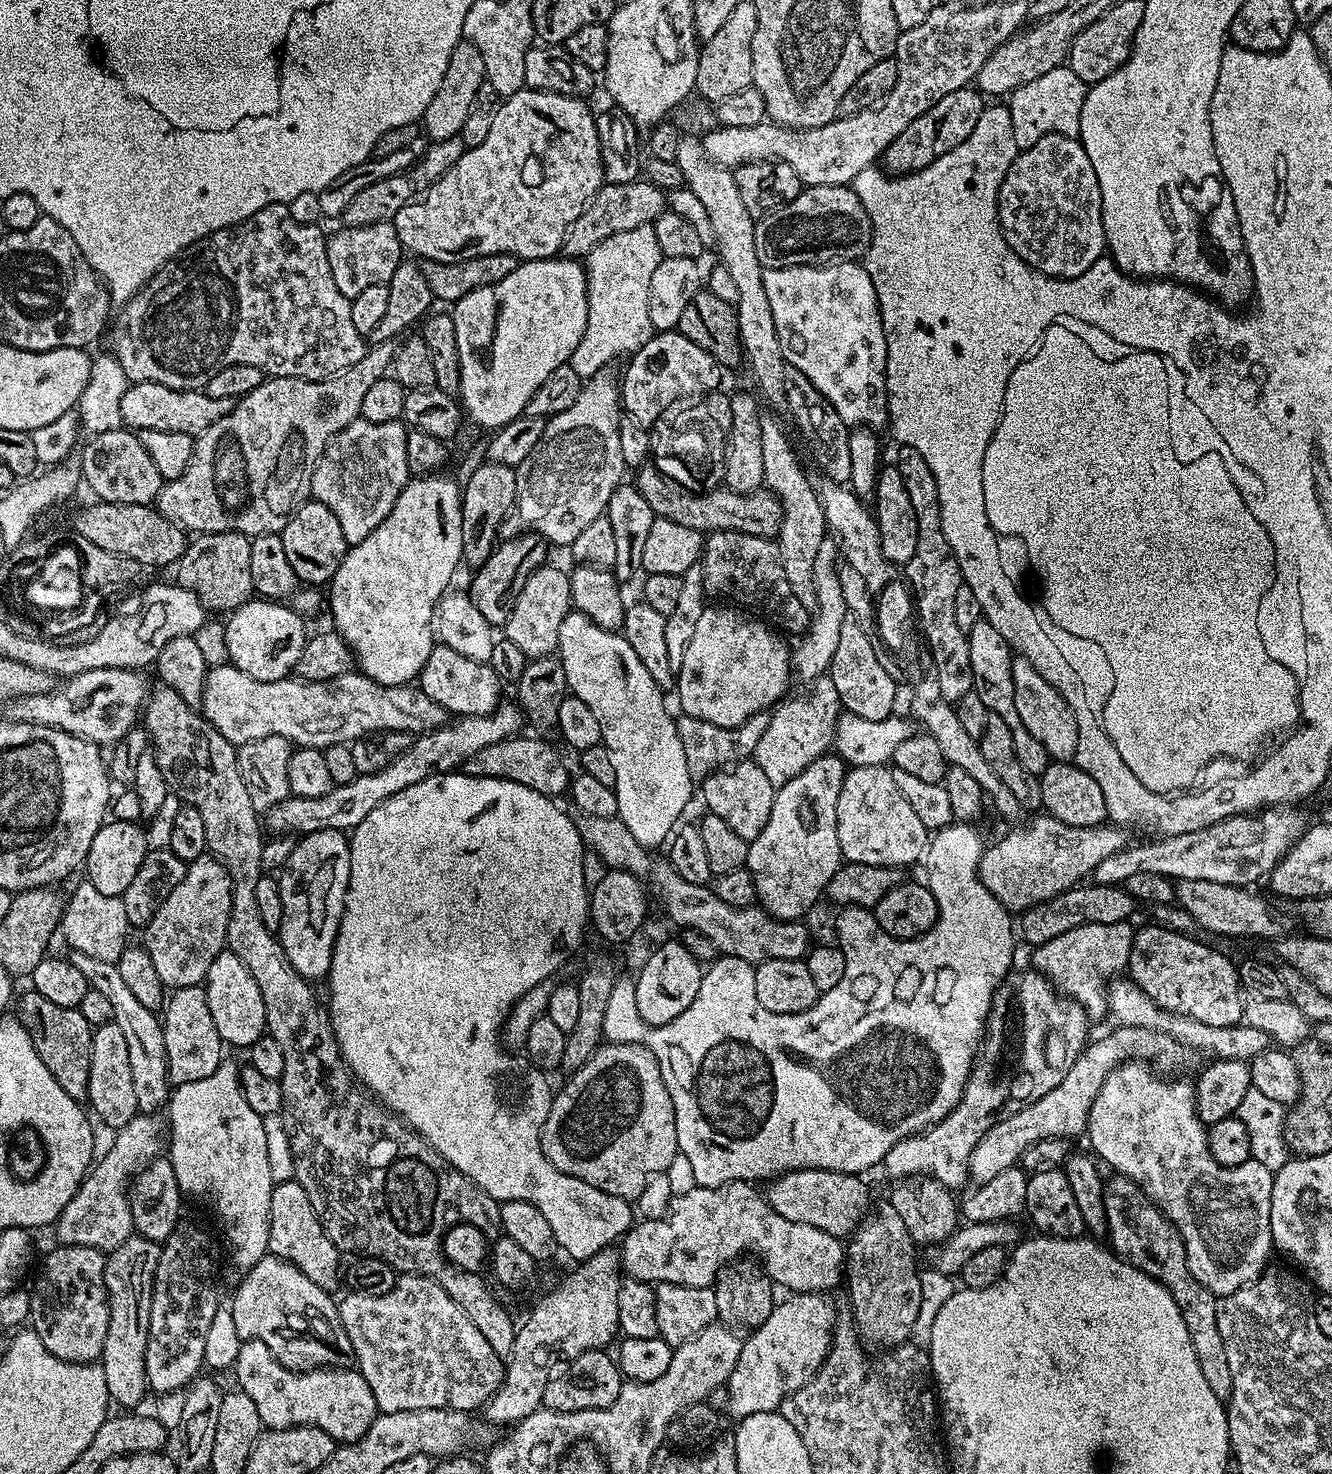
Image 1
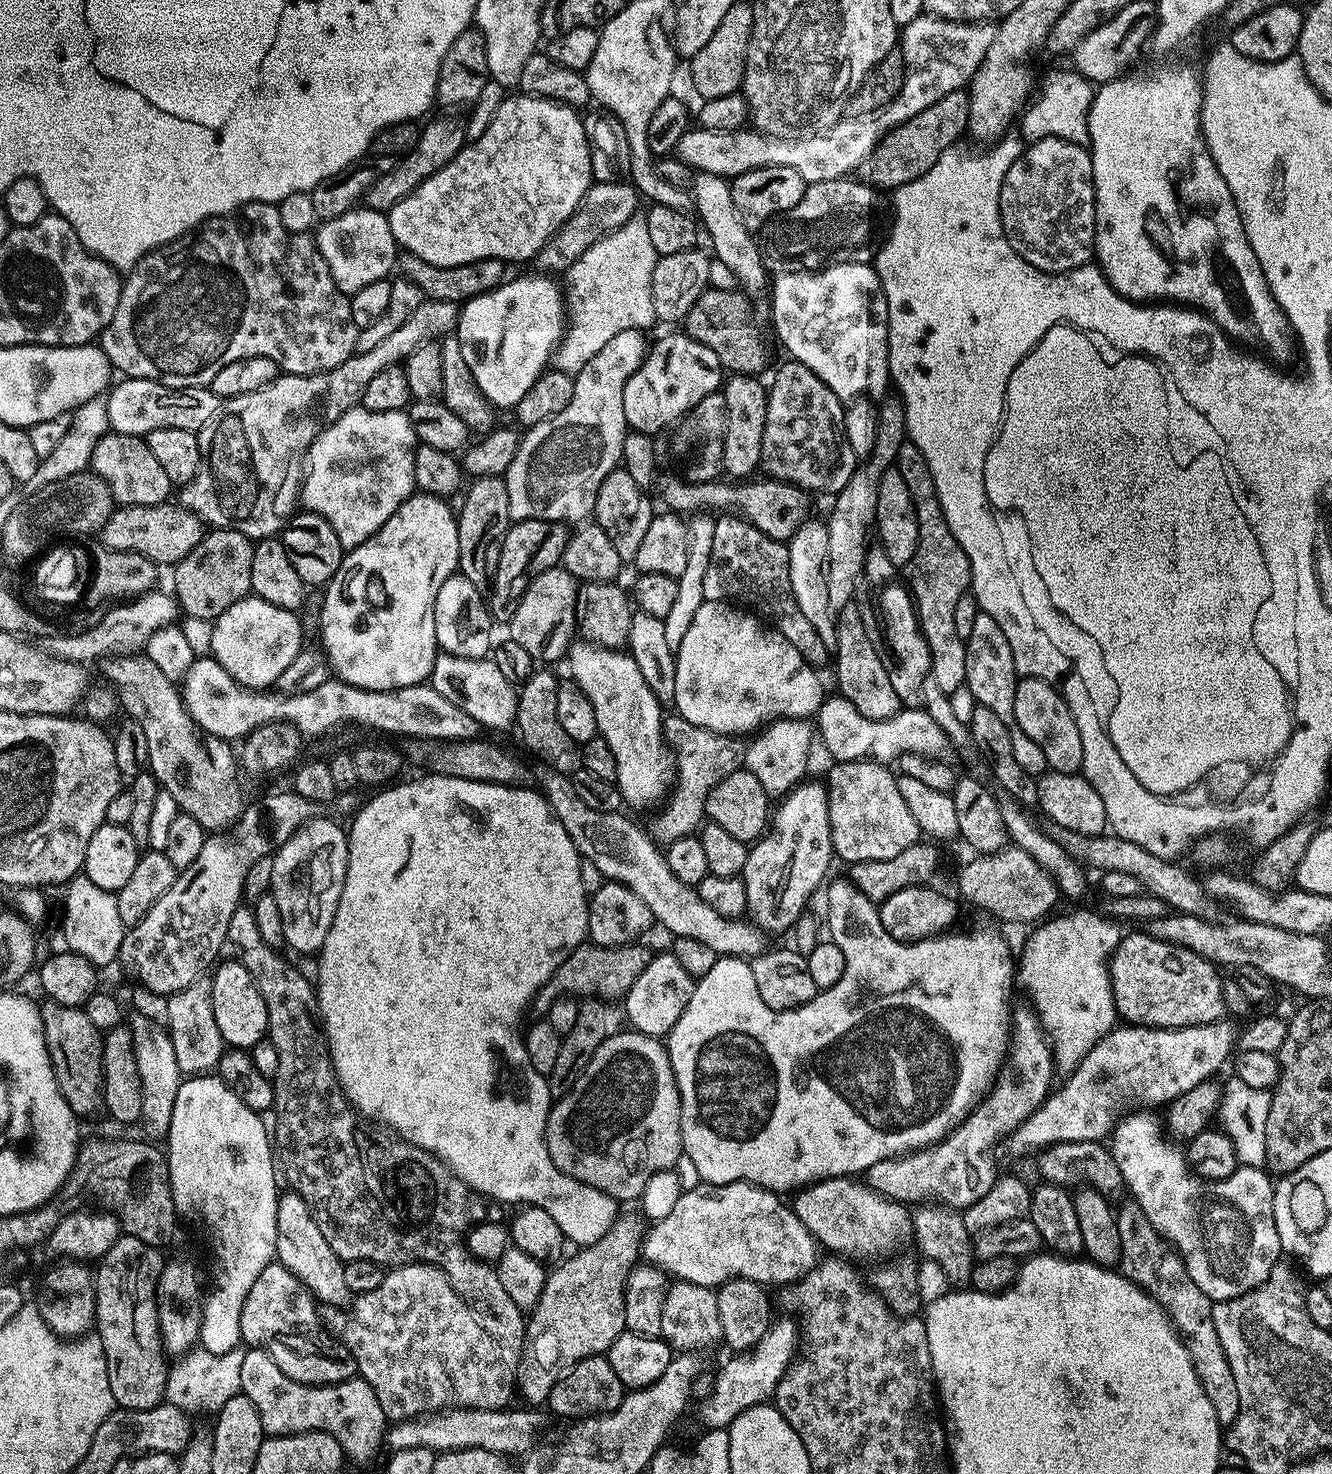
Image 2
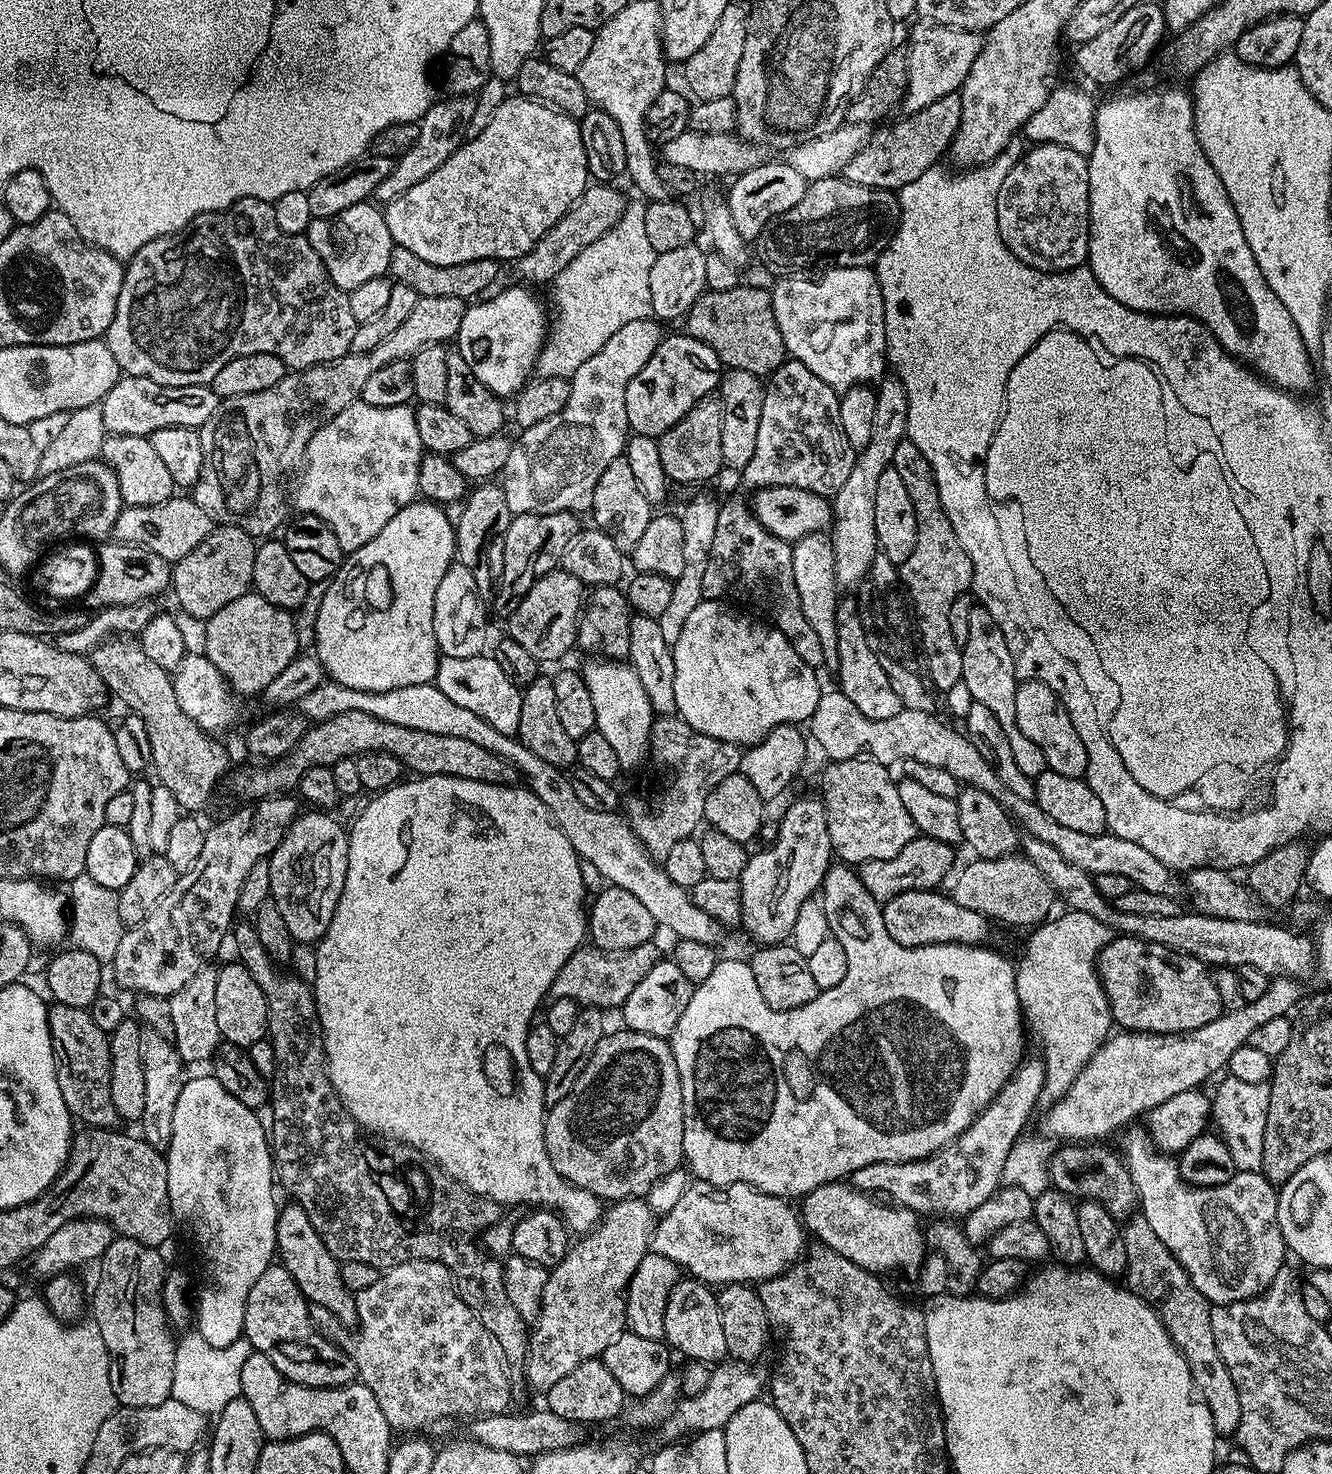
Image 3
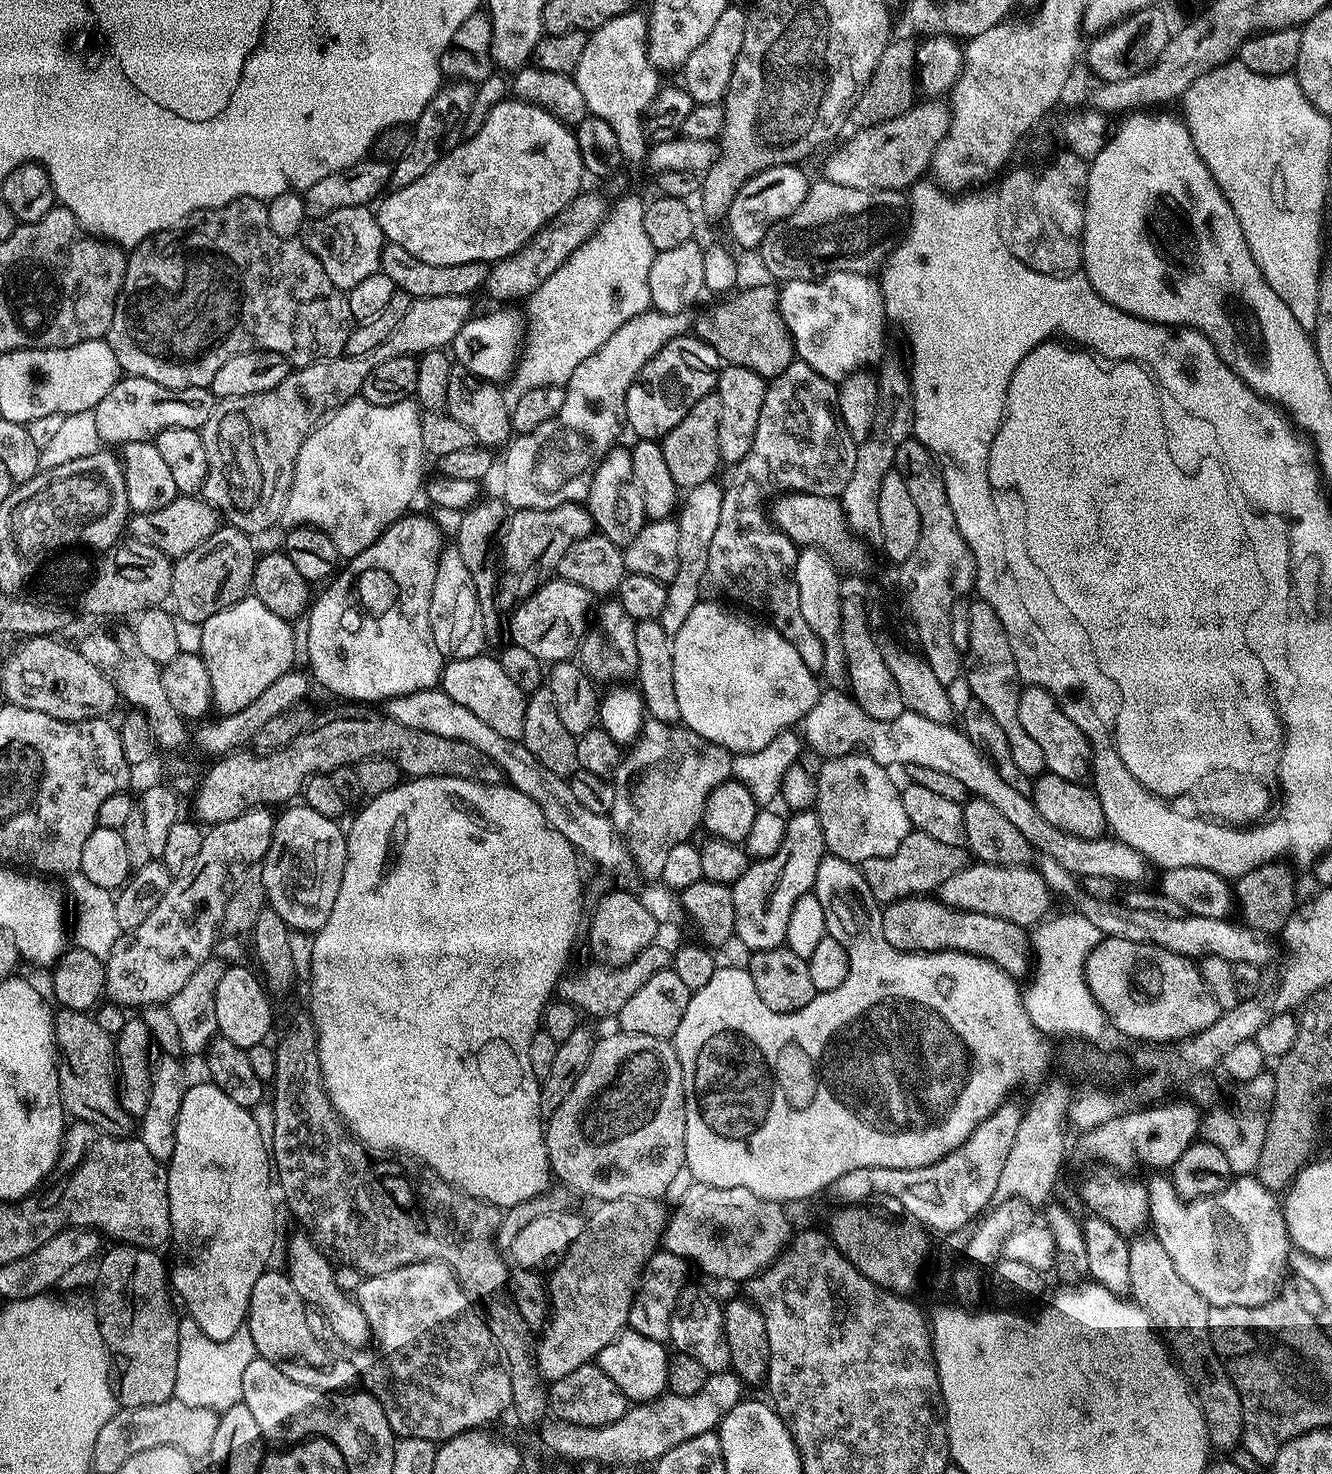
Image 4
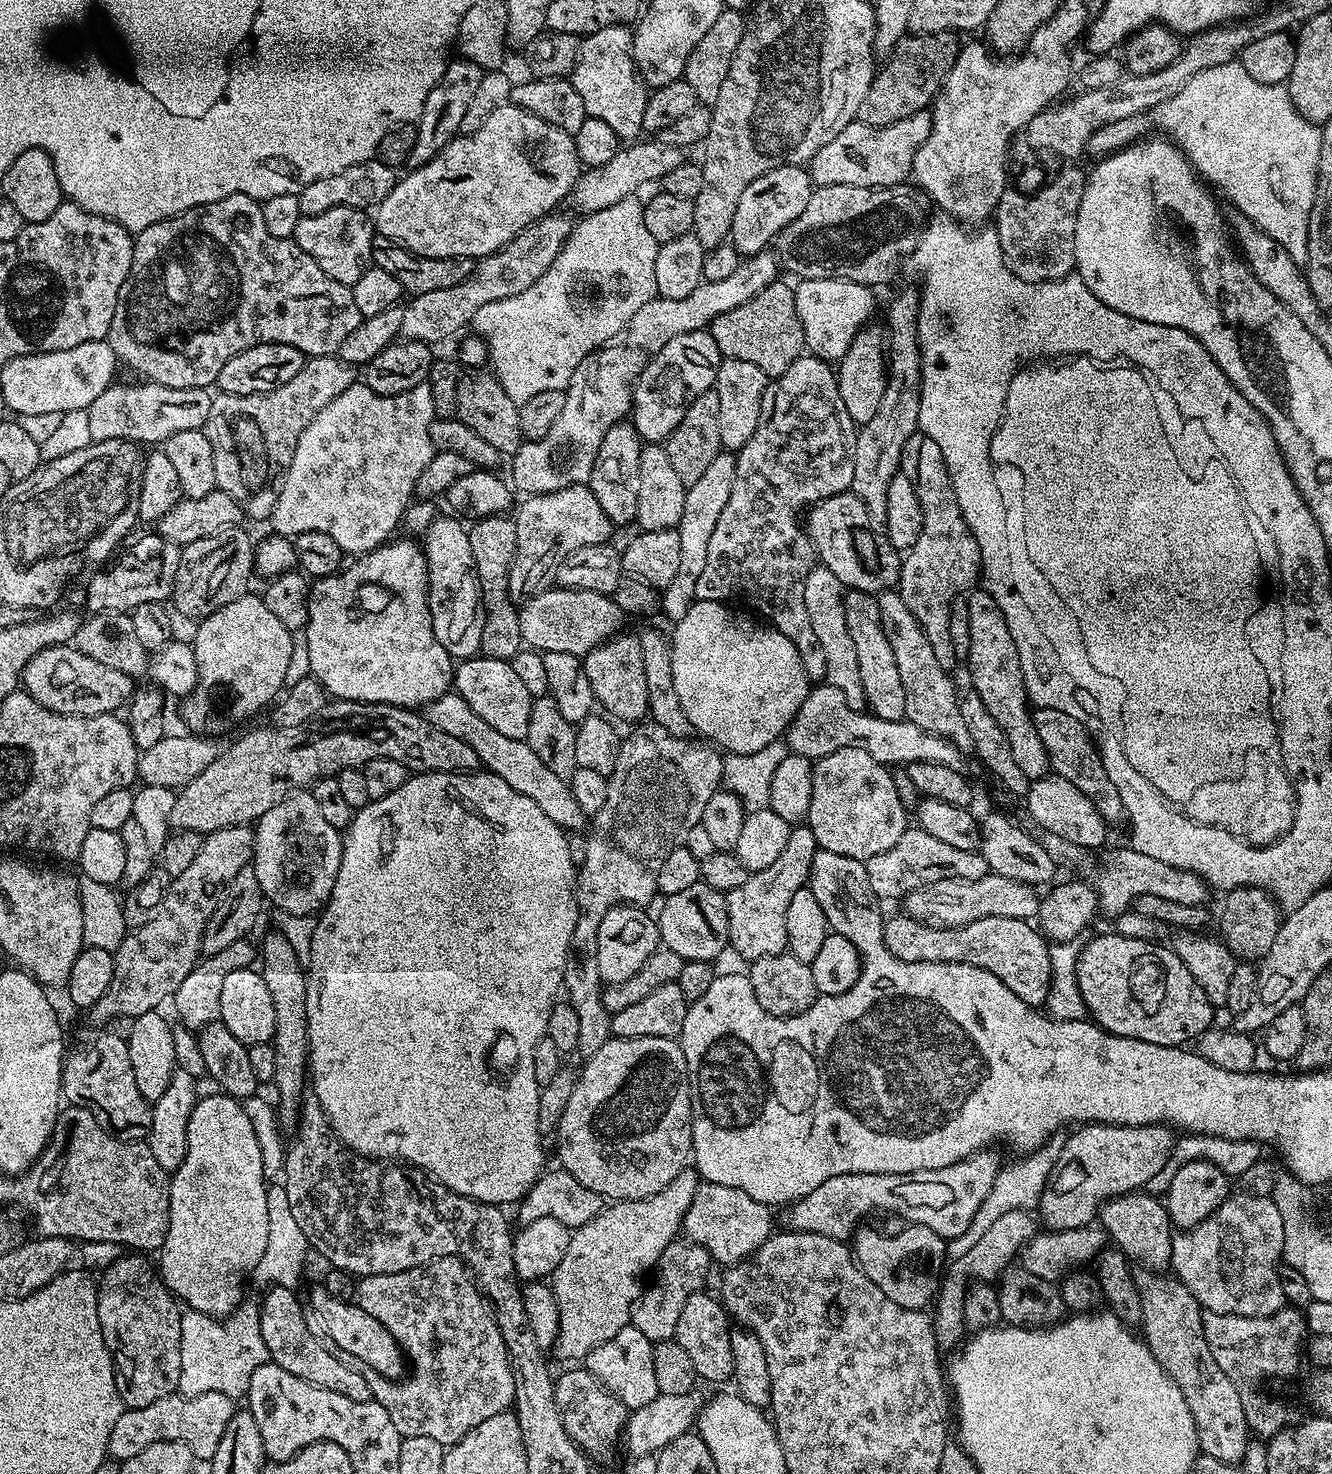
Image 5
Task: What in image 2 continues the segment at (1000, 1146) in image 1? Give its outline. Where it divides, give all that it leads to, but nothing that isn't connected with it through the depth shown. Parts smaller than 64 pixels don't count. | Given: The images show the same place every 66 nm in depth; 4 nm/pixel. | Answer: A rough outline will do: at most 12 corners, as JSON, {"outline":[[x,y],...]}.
{"outline":[[1129,1024],[1006,1137],[1031,1157],[1103,1141],[1129,1096],[1169,1105],[1231,1059],[1239,1027]]}

